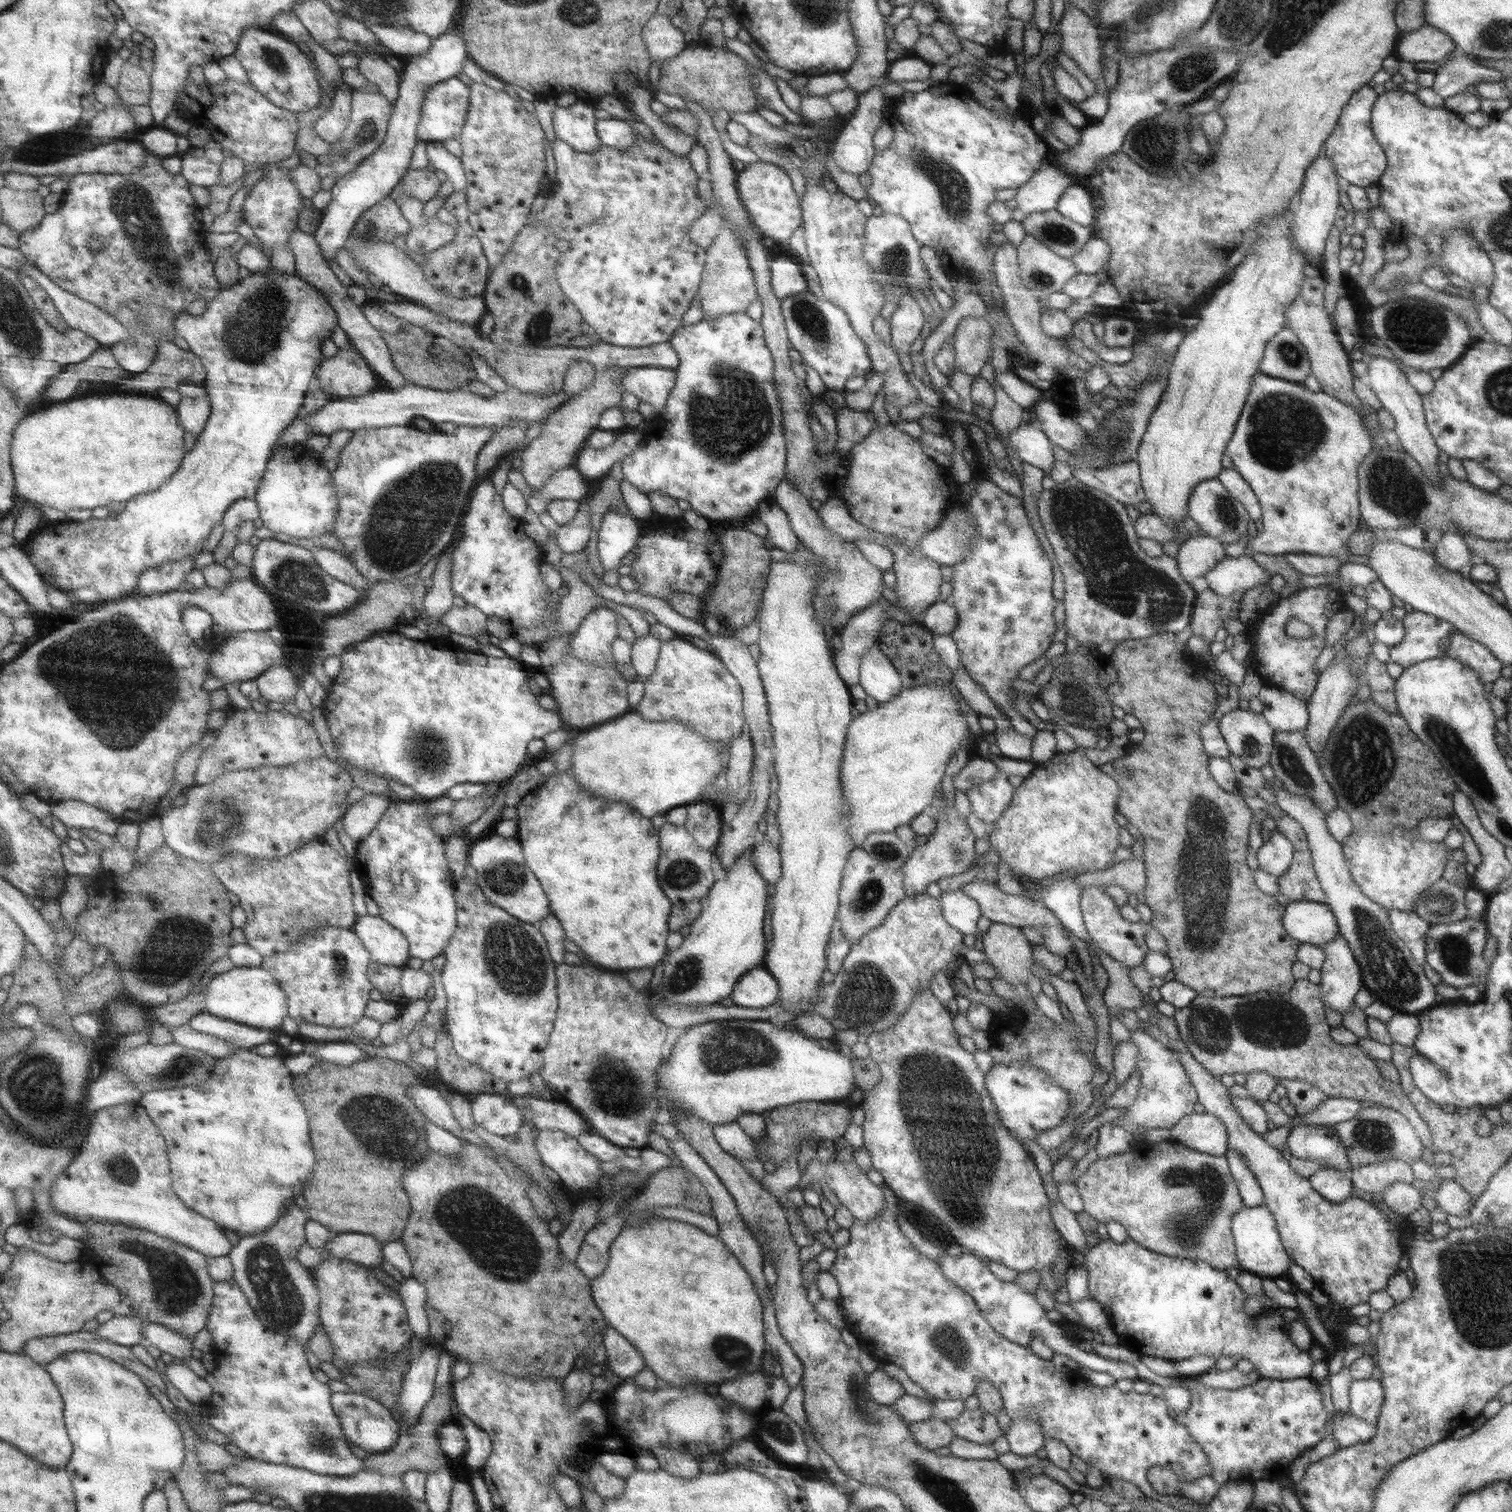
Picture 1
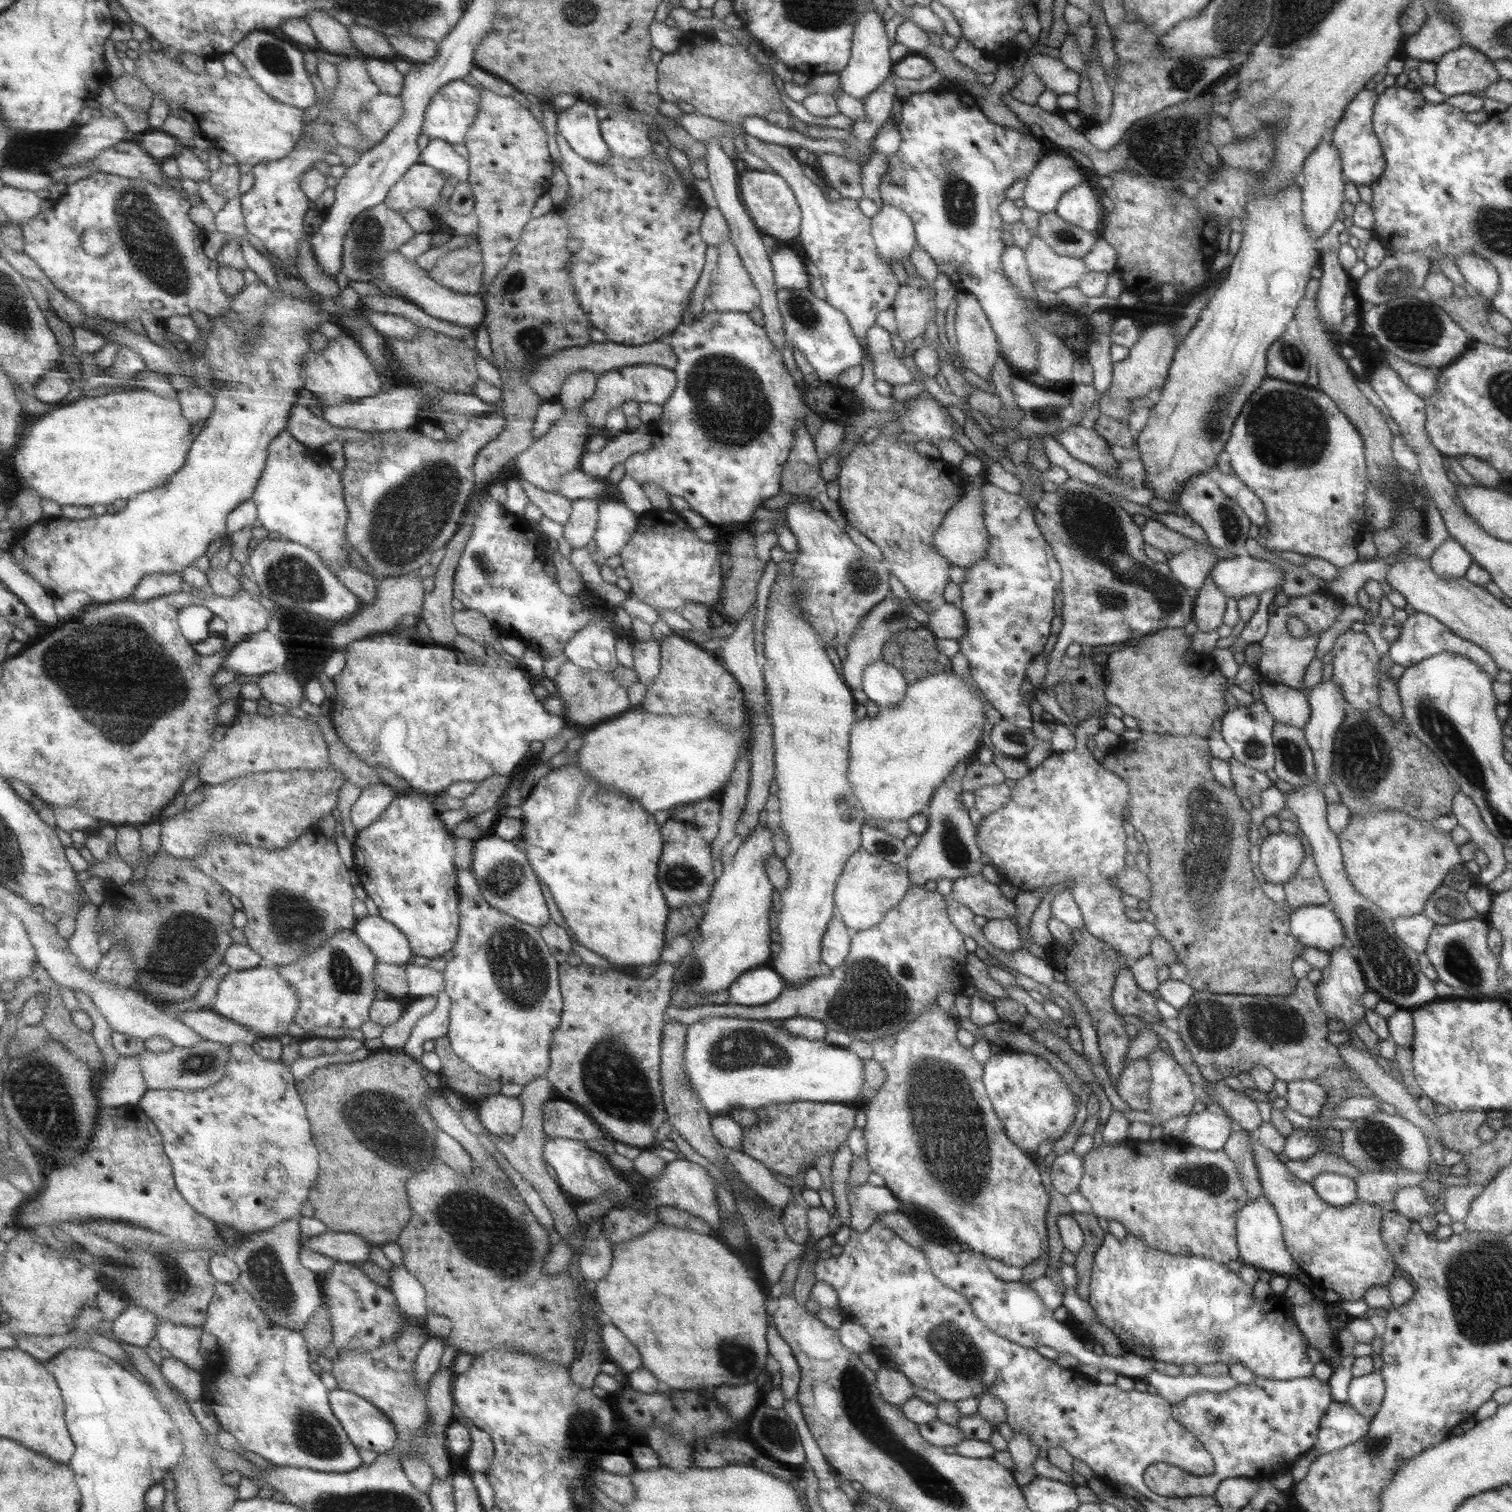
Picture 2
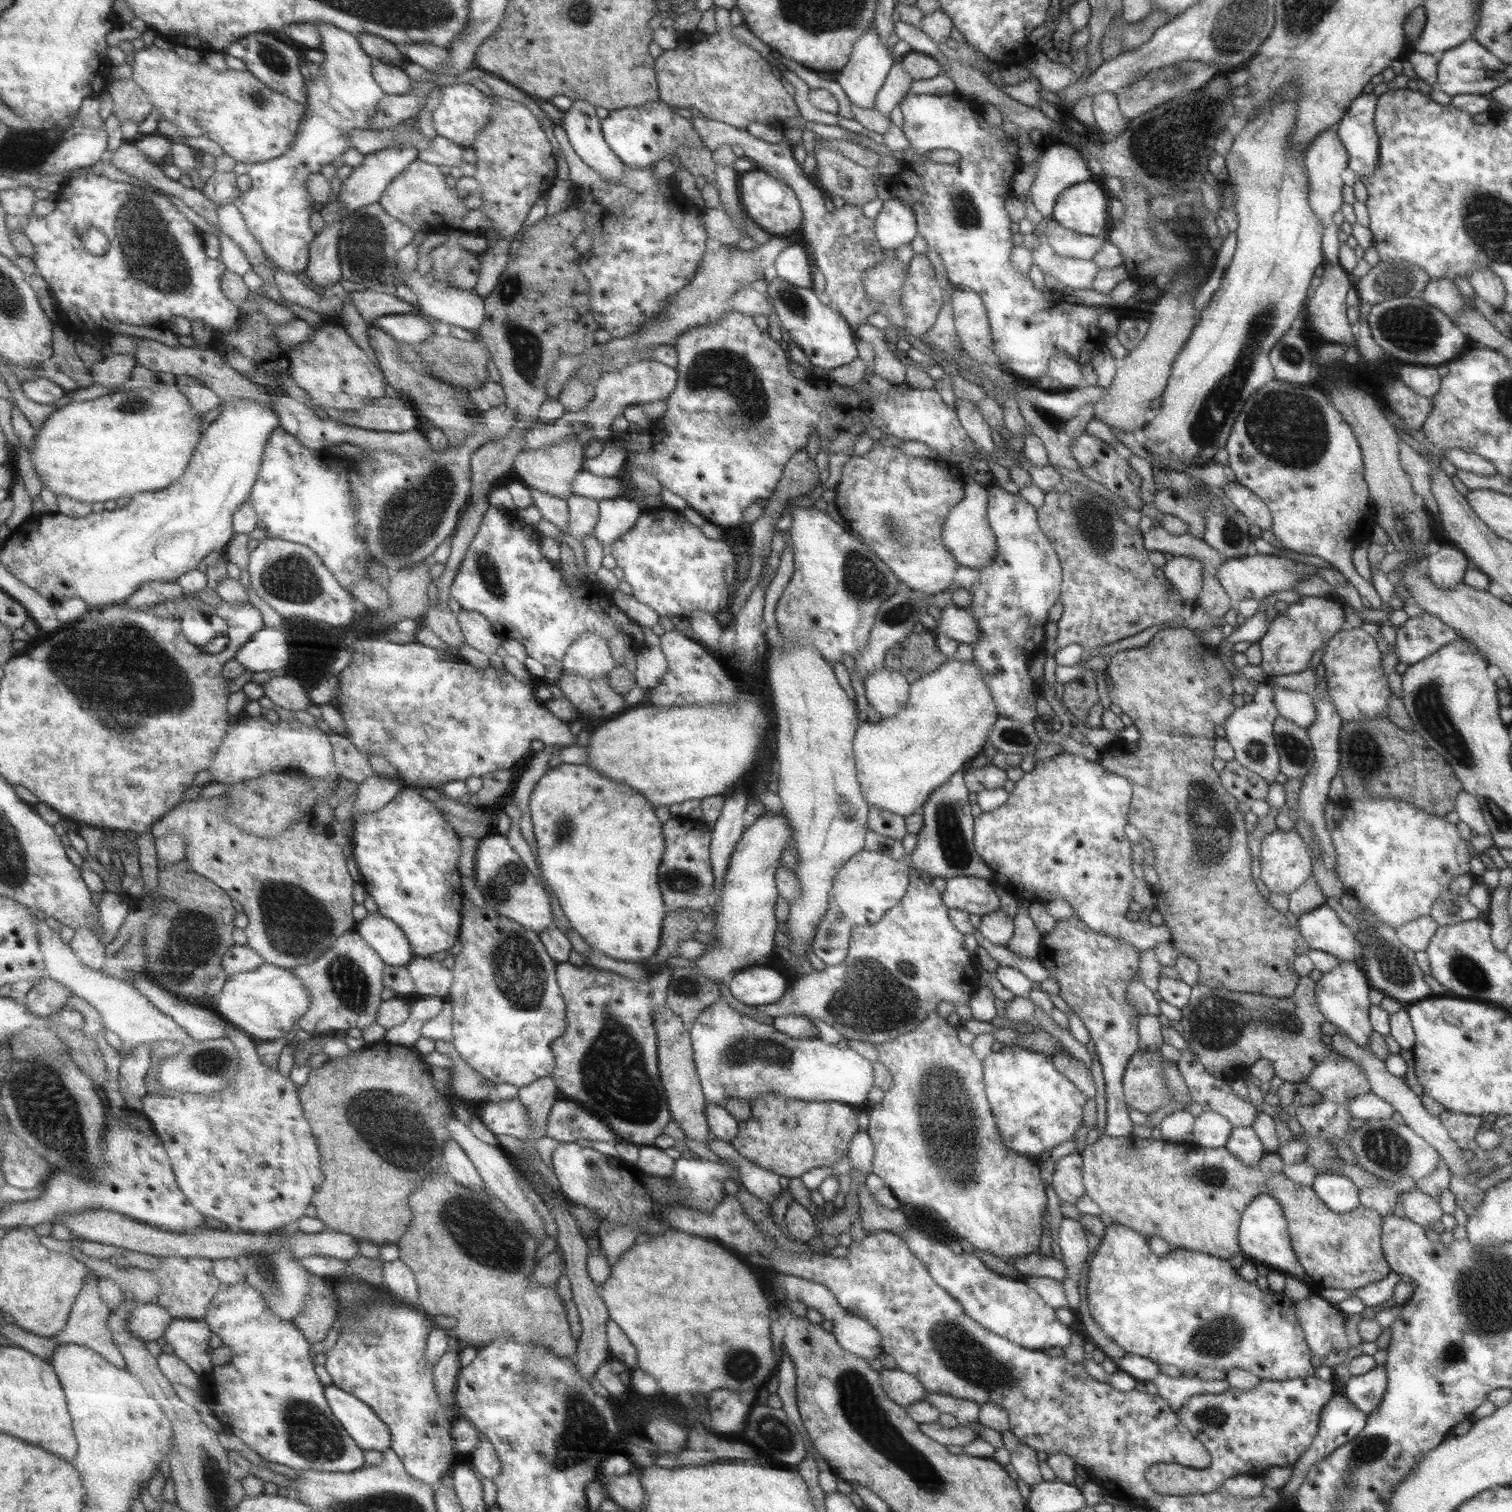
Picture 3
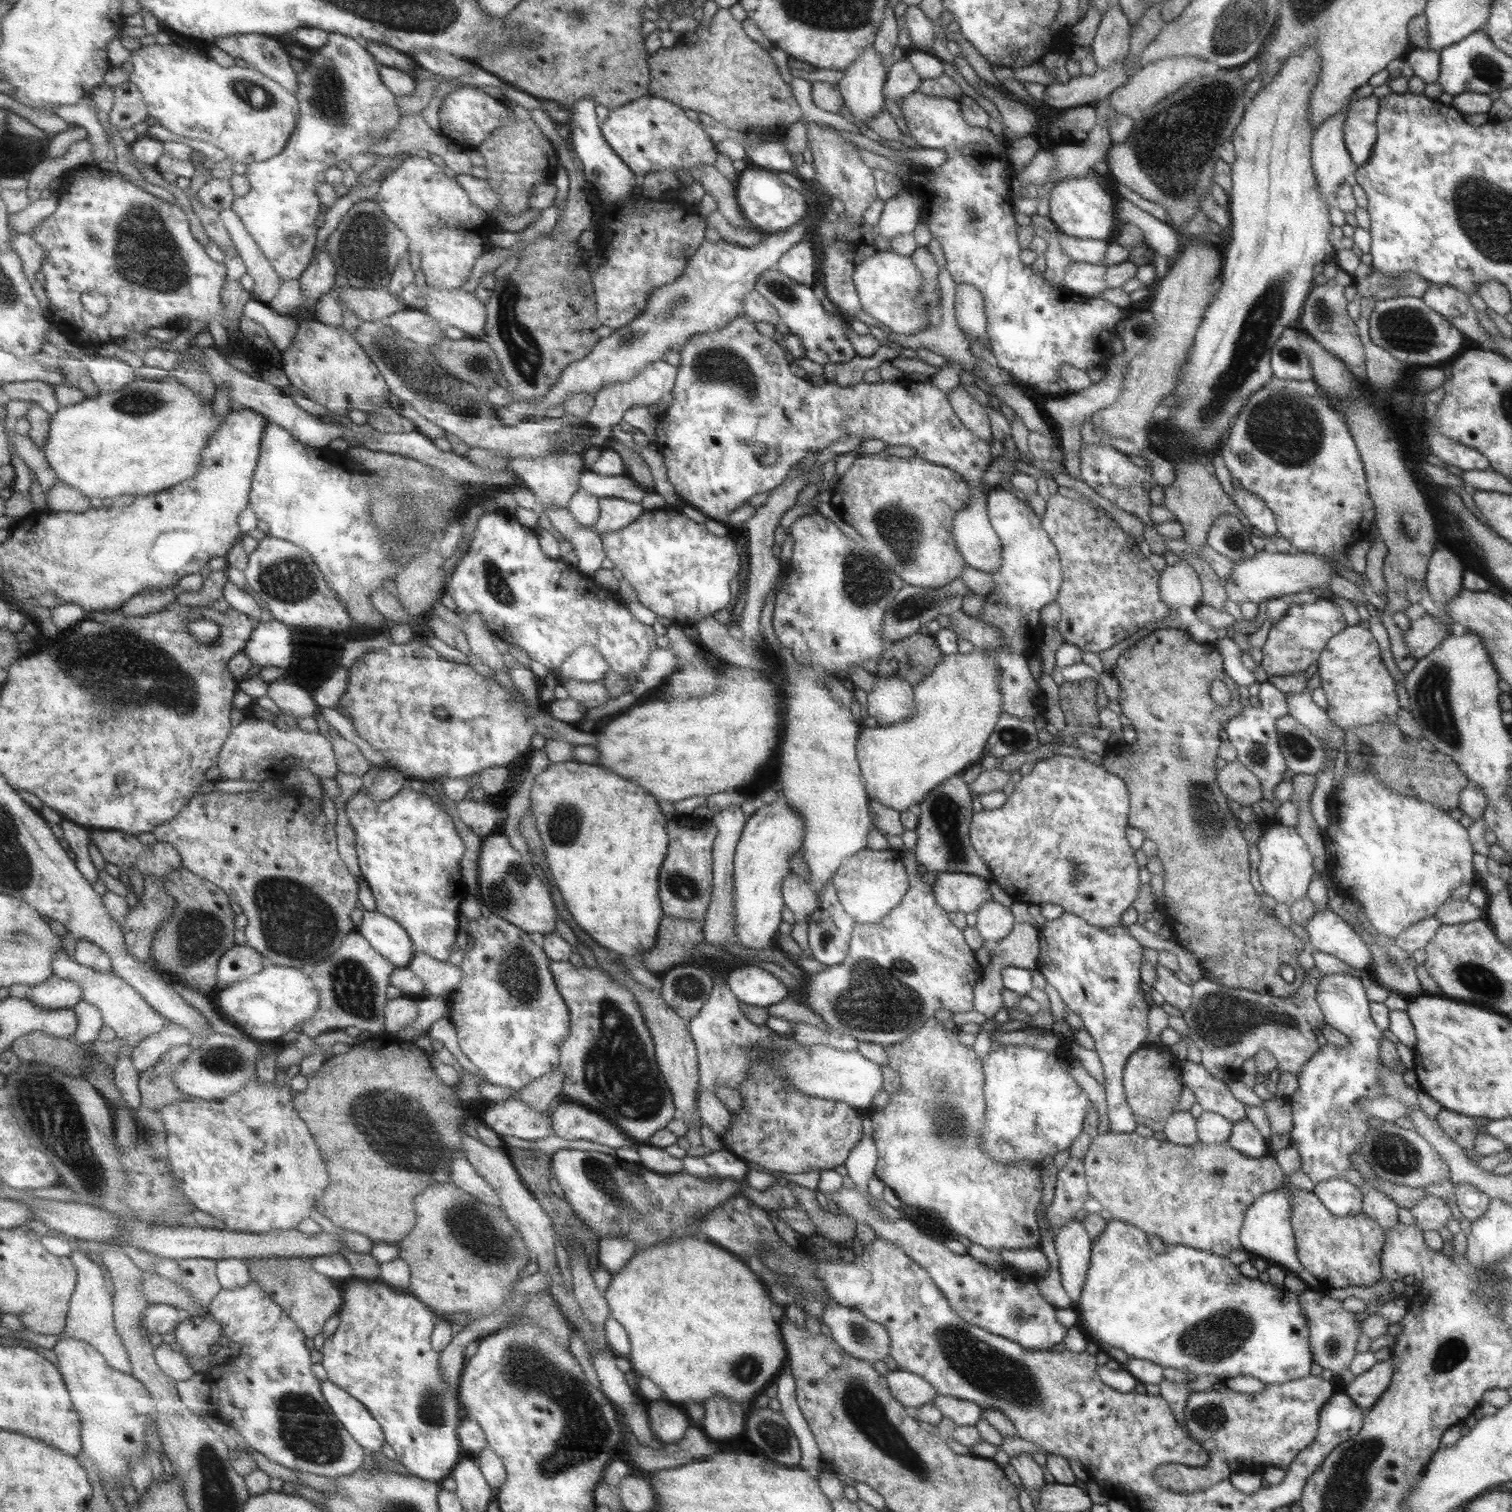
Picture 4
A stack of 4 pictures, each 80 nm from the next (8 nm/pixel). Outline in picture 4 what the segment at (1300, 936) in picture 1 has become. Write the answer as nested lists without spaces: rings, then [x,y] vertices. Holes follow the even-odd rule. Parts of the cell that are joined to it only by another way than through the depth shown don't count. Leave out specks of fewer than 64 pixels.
[[[1326,910],[1312,914],[1308,918],[1305,930],[1311,942],[1310,949],[1324,951],[1326,954],[1331,954],[1357,969],[1369,970],[1372,968],[1373,956],[1369,945],[1336,912]]]

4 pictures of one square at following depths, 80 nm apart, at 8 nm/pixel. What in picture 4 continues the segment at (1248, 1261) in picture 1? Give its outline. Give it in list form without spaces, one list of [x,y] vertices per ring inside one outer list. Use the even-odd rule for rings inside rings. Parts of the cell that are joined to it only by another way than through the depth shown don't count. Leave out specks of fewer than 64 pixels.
[[[1277,1189],[1262,1194],[1246,1211],[1240,1231],[1240,1240],[1244,1249],[1252,1256],[1261,1257],[1269,1264],[1276,1264],[1286,1271],[1296,1273],[1309,1288],[1319,1290],[1322,1284],[1311,1272],[1308,1272],[1299,1261],[1297,1244],[1293,1232],[1292,1220],[1293,1194],[1286,1189]]]

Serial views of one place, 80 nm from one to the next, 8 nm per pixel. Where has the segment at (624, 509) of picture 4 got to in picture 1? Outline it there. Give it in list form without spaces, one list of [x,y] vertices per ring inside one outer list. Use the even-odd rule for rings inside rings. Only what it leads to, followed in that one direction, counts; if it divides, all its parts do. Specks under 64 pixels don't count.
[[[609,509],[604,514],[598,534],[599,559],[605,570],[618,571],[620,560],[632,552],[636,539],[641,535],[637,519],[622,511]]]

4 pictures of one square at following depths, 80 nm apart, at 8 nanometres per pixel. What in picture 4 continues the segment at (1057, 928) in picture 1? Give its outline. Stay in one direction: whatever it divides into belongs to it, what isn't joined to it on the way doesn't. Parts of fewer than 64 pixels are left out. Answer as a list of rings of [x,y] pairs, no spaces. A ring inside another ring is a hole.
[[[938,873],[933,884],[934,899],[949,914],[976,913],[993,898],[988,881],[976,874]]]

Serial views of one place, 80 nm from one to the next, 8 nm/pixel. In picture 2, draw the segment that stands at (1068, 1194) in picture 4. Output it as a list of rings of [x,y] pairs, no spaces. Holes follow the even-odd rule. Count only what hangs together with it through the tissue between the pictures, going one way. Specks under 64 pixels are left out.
[[[1070,1151],[1056,1156],[1052,1166],[1051,1182],[1060,1194],[1066,1195],[1079,1191],[1084,1174],[1083,1157]]]

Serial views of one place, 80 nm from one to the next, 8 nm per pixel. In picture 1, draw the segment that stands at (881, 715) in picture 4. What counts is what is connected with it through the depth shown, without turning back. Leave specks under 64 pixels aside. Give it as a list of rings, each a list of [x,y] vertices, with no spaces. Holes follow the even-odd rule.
[[[876,644],[862,655],[859,675],[860,686],[879,703],[894,700],[904,687],[899,670]]]

